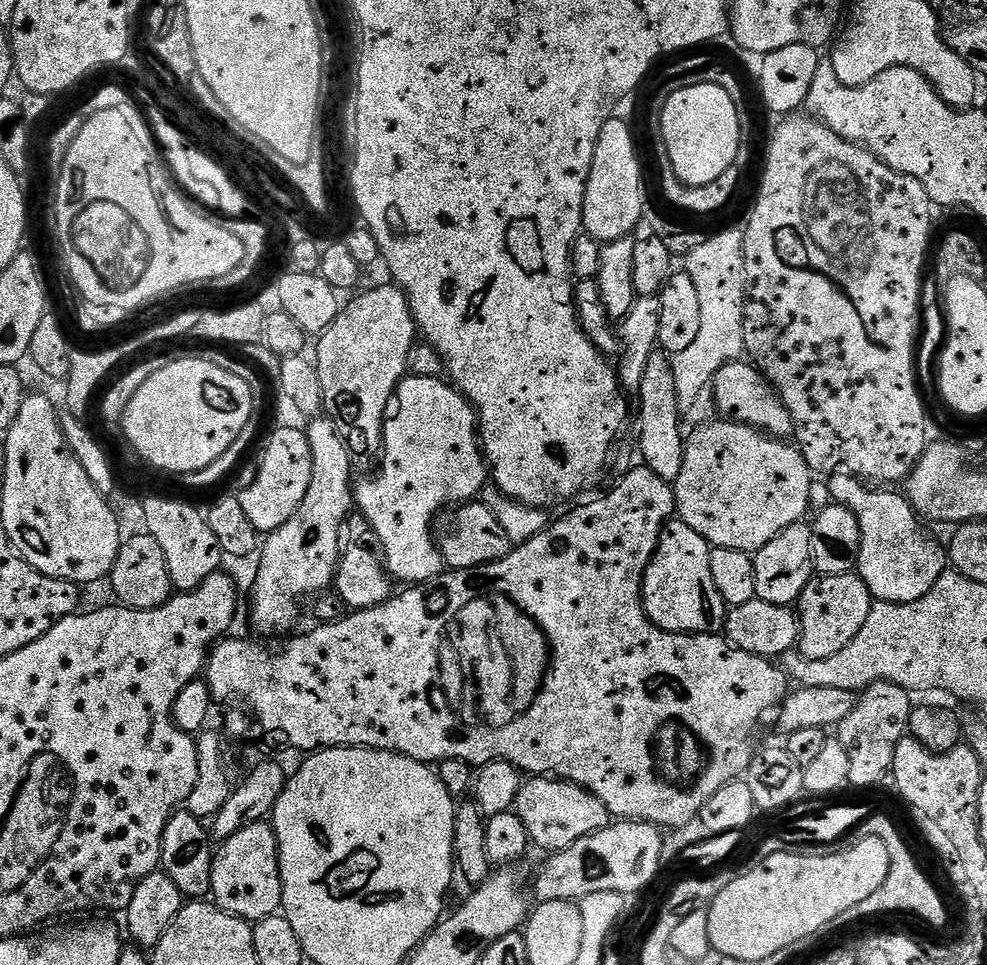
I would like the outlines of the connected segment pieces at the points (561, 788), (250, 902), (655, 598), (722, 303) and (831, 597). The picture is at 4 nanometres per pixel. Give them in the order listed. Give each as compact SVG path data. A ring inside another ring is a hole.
M550 776L528 778L521 783L520 793L514 811L528 831L528 839L533 845L545 848L545 853L561 852L569 848L578 838L586 838L598 830L608 827L610 817L606 806L594 798L582 786L571 784L569 780L557 780Z
M271 823L251 824L226 838L212 857L211 899L224 912L255 922L275 916L282 908L280 847Z
M678 518L668 521L654 550L652 561L646 566L642 586L644 609L654 626L667 632L723 633L729 607L724 603L722 594L718 594L718 586L714 586L710 570L712 549L706 538L702 538L698 530L690 530L686 522Z
M739 227L728 228L725 232L716 232L713 236L709 235L702 242L702 246L698 246L695 250L690 250L688 256L683 257L682 260L683 271L690 274L690 279L694 282L694 287L698 293L700 299L702 318L700 320L698 335L694 343L692 343L687 350L675 353L671 357L672 362L672 373L674 374L674 390L678 390L678 402L680 403L681 409L688 410L696 404L696 399L703 394L704 391L709 391L710 385L715 381L717 374L722 370L722 366L727 364L735 364L745 355L744 350L744 295L746 294L746 262L744 261L744 233Z
M855 571L837 576L817 575L798 601L798 650L806 658L830 658L847 646L870 615L872 595Z

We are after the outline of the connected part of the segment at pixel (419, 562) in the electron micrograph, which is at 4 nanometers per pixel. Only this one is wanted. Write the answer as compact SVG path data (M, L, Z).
M405 375L396 387L396 395L384 415L384 465L373 480L355 485L354 504L368 519L380 543L382 563L391 579L404 586L423 586L427 580L445 571L446 565L434 539L434 521L441 512L472 502L490 480L490 469L484 459L476 409L447 379Z

